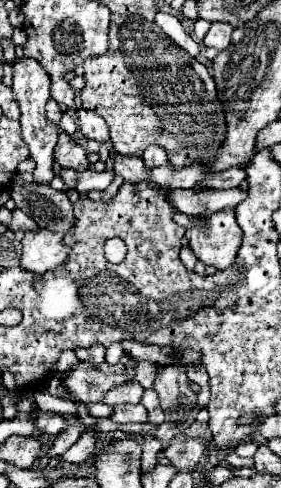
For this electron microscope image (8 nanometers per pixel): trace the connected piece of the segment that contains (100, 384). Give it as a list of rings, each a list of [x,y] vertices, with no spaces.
[[[131,358],[125,365],[126,373],[116,373],[116,375],[104,375],[90,363],[78,363],[62,383],[66,385],[68,393],[74,399],[80,399],[84,403],[102,403],[106,391],[134,379],[136,362]]]

